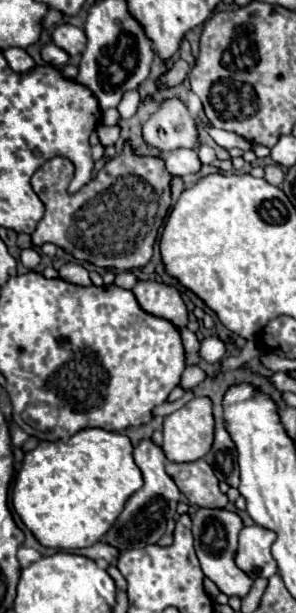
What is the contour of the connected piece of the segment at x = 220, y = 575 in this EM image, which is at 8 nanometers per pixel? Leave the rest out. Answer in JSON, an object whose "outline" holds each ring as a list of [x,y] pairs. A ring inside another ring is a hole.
{"outline":[[[197,507],[193,513],[191,533],[195,539],[197,557],[201,561],[201,569],[205,577],[209,577],[225,595],[245,597],[253,585],[253,581],[235,565],[235,551],[237,551],[237,535],[243,529],[243,519],[235,511],[227,509],[203,509]]]}

